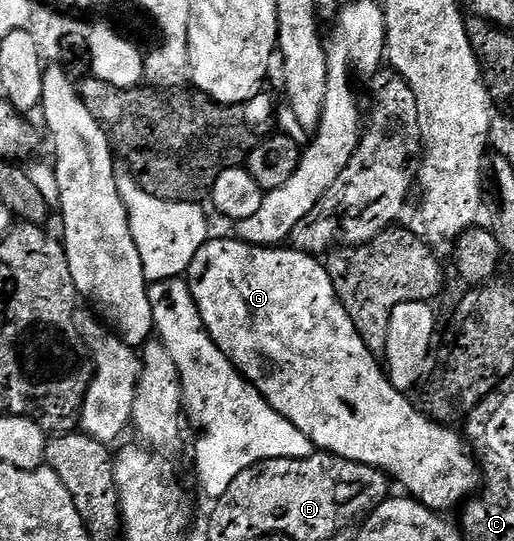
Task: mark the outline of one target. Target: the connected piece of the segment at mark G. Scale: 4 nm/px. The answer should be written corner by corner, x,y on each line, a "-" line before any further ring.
210,238
206,244
200,246
200,250
196,251
196,256
192,258
188,271
188,283
192,298
200,310
200,318
204,322
207,334
214,340
214,345
230,359
237,372
250,384
253,384
254,389
283,418
292,422
292,426
296,426
296,430
300,430
310,439
315,449
331,452
334,456
351,460
357,464
367,464
373,468
379,468
390,477
395,485
403,484
407,488
405,491
413,499
420,501
425,508
431,508
432,511
439,514
449,513
449,508
456,507
455,509
457,509
459,505
471,499
479,491
483,481
480,465
473,451
468,447
463,433
461,431
459,431
460,433
453,432
455,430
453,427
435,422
421,407
414,408
413,402
410,401
411,397
407,393
396,390
396,386
392,386
390,377
384,371
379,357
370,351
364,338
360,338
352,318
348,318
348,310
344,310
344,306
332,286
332,278
328,274
326,265
317,255
300,252
293,246
258,247
246,244
239,238
232,238
232,240

